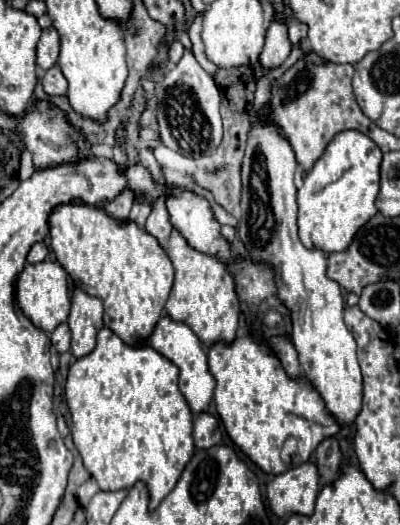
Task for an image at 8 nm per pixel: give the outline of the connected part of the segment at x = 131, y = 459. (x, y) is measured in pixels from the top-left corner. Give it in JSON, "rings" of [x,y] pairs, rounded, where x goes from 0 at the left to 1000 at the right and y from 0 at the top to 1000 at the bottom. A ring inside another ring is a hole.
{"rings":[[[258,621],[248,632],[243,632],[243,659],[233,670],[223,670],[218,678],[203,678],[193,682],[178,697],[173,697],[173,716],[168,716],[168,731],[163,731],[163,762],[168,762],[168,773],[173,773],[173,785],[178,785],[178,800],[183,800],[183,815],[178,815],[178,827],[183,827],[183,842],[193,850],[193,857],[203,861],[208,869],[208,884],[213,891],[223,895],[223,903],[243,914],[248,930],[253,933],[303,933],[303,930],[328,930],[343,914],[358,914],[373,930],[373,945],[378,945],[378,960],[373,968],[393,968],[398,956],[438,930],[458,891],[468,888],[468,880],[478,876],[483,861],[488,861],[488,846],[483,846],[483,785],[463,762],[463,754],[453,750],[448,735],[443,735],[443,720],[448,720],[448,701],[418,686],[413,678],[403,678],[393,667],[383,667],[373,655],[338,655],[338,659],[323,659],[313,655],[283,629],[273,629],[268,621]]]}

